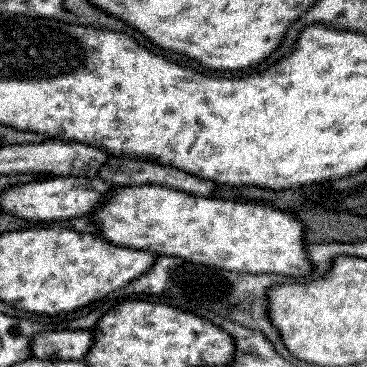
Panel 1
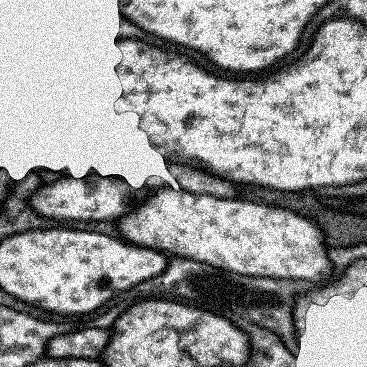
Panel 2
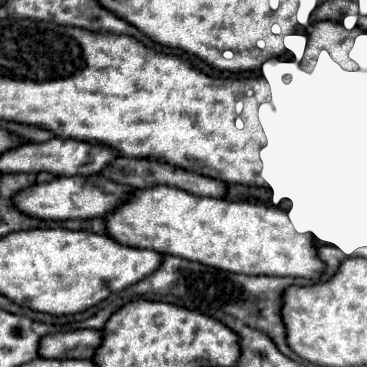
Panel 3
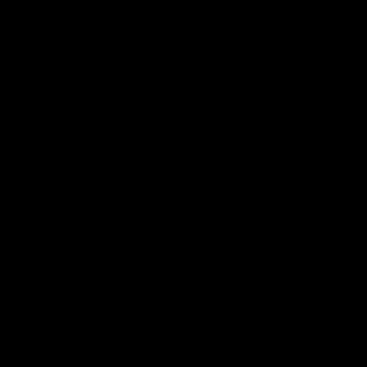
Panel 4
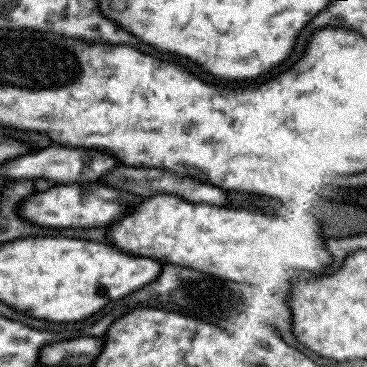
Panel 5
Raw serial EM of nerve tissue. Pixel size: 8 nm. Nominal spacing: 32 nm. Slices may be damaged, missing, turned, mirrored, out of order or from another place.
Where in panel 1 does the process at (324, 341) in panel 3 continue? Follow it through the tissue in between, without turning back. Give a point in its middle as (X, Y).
(361, 310)

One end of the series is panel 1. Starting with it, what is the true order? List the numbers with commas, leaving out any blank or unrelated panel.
1, 3, 5, 2

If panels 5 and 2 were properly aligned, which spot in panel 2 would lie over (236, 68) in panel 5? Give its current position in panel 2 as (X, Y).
(239, 60)

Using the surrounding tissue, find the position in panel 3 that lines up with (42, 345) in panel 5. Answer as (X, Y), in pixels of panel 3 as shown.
(45, 337)

